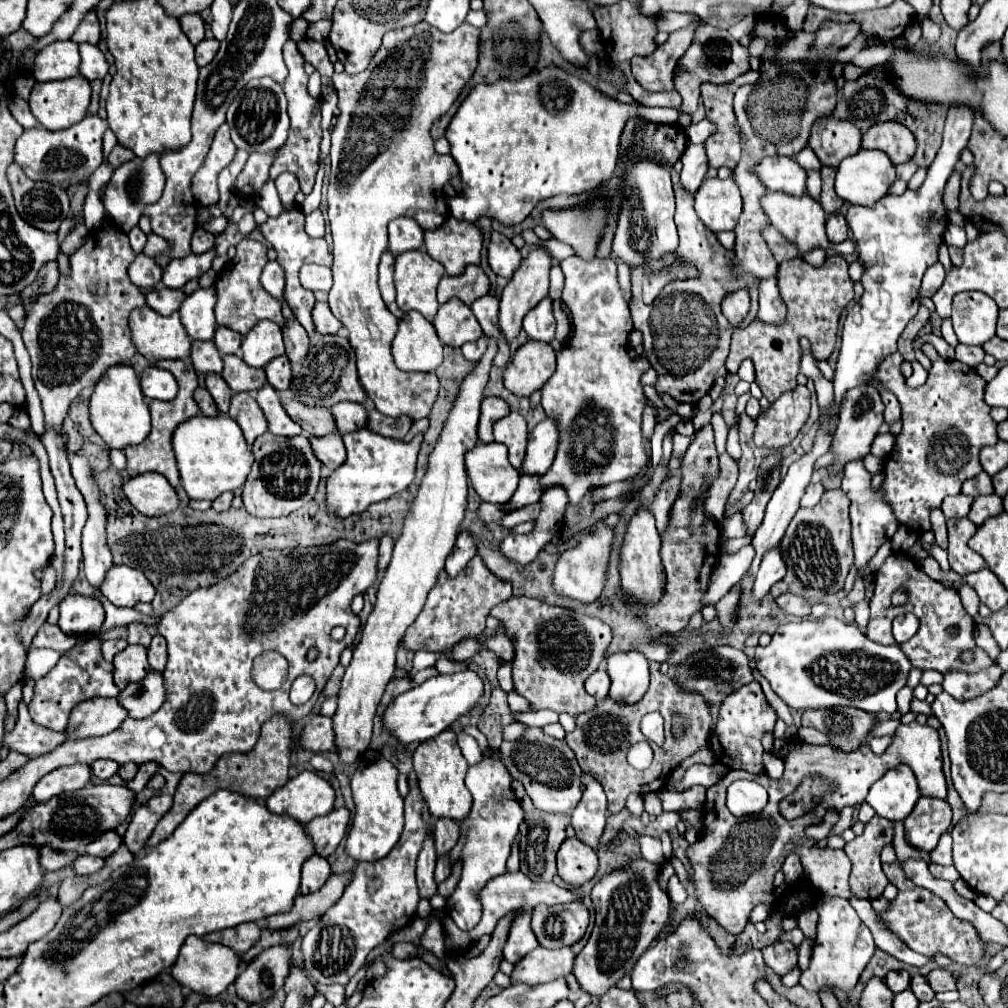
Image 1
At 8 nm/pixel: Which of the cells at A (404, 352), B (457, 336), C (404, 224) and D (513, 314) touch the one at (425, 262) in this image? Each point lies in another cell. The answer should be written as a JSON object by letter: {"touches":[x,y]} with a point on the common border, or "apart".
{"A":{"touches":[420,313]},"B":{"touches":[436,312]},"C":{"touches":[409,251]},"D":"apart"}

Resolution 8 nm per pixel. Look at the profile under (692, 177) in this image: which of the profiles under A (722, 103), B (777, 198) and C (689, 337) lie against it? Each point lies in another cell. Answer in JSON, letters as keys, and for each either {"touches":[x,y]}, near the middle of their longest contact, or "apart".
{"A":{"touches":[705,154]},"B":"apart","C":{"touches":[685,189]}}

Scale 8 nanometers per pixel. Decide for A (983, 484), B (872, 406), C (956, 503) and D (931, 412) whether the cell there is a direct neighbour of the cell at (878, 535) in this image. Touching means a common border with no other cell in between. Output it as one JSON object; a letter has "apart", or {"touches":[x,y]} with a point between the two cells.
{"A":"apart","B":{"touches":[851,460]},"C":"apart","D":{"touches":[889,506]}}

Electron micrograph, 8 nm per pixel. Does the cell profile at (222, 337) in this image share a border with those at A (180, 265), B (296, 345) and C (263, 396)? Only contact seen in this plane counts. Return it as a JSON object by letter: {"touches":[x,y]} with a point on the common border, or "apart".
{"A":"apart","B":"apart","C":"apart"}

